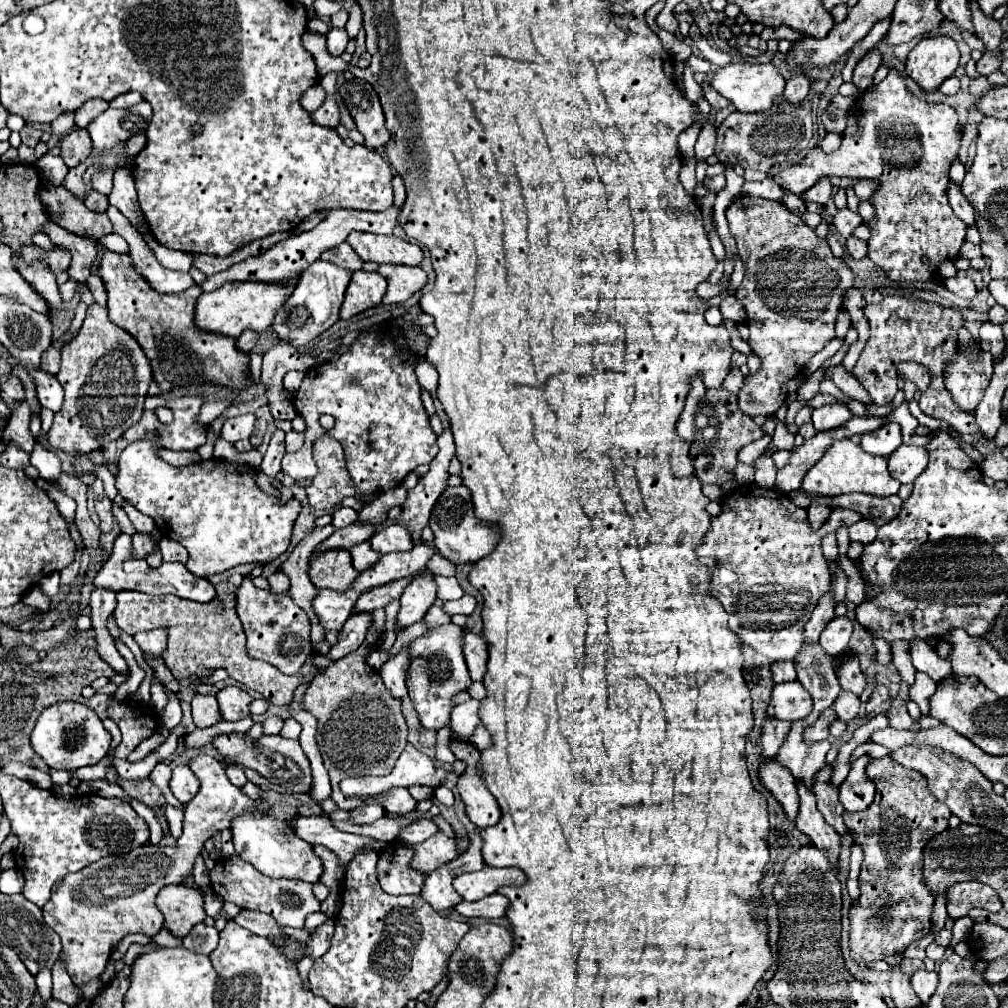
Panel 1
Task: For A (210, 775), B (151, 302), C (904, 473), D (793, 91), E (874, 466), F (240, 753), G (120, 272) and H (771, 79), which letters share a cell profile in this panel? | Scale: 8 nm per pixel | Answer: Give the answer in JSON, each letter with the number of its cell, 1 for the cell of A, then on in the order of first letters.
{"A":1,"B":2,"C":3,"D":4,"E":5,"F":6,"G":2,"H":7}

